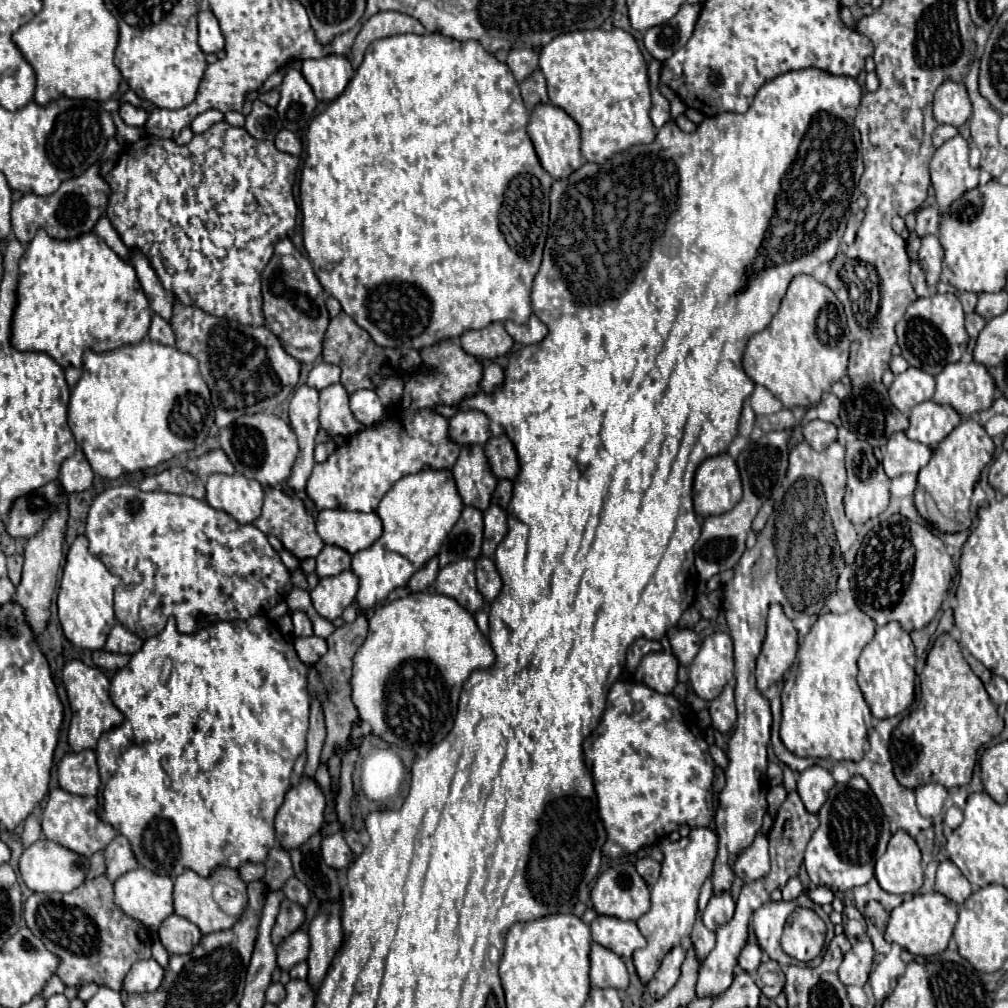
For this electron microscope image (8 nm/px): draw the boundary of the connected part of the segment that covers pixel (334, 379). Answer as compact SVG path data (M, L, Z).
M316 363L314 369L310 371L308 375L308 385L322 391L324 387L332 385L332 383L338 383L340 381L340 369L336 365L330 365L330 363Z

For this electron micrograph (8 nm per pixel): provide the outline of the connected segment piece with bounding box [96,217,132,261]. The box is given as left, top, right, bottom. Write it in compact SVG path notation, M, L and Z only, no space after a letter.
M102 217L102 219L96 223L96 233L110 245L110 249L114 249L114 253L118 253L124 261L130 261L132 251L120 241L118 233L112 229L112 225L110 225L110 221L108 221L106 217Z

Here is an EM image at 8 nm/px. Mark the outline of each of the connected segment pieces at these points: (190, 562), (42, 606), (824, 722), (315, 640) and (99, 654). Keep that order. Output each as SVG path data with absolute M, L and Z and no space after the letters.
M132 485L106 489L94 499L88 511L86 537L90 551L100 555L106 569L122 579L114 595L116 619L144 641L162 633L170 615L176 617L178 631L190 635L220 619L236 621L264 615L284 601L292 589L288 569L262 531L254 525L240 525L224 511L212 509L206 501L186 495L144 493Z
M60 505L56 513L52 513L42 531L38 535L34 535L32 539L28 539L26 549L24 549L24 571L22 571L22 581L16 587L16 599L18 605L22 605L22 609L26 609L26 621L34 633L34 637L38 637L50 621L50 601L56 589L56 573L60 567L60 559L62 559L62 541L64 541L64 531L66 531L66 519L68 519L68 509L66 505Z
M852 609L842 615L824 613L812 625L812 629L808 631L798 649L793 666L784 677L784 687L781 692L782 719L779 734L786 749L790 749L790 753L794 753L796 757L822 757L822 759L830 757L834 761L860 761L870 751L868 733L872 727L886 743L889 753L891 735L898 726L900 718L895 716L881 721L876 720L870 708L866 709L867 703L858 685L856 661L872 637L874 637L874 621L866 617L866 613L862 613L860 609Z
M312 635L312 637L298 637L294 641L294 647L296 647L298 657L306 665L314 665L326 653L326 639L316 637L316 635Z
M104 649L92 653L92 661L100 669L122 669L122 665L126 665L126 661L130 661L130 657L122 653L108 653Z

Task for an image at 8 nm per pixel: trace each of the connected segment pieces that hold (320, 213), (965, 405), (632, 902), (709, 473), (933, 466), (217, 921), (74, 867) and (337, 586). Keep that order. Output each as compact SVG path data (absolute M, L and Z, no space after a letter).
M404 33L376 39L366 49L364 61L344 93L330 101L328 107L312 119L306 133L308 157L300 175L304 247L324 291L338 299L342 309L354 317L354 321L364 327L378 345L402 351L424 349L448 339L458 339L462 333L482 329L494 321L528 321L532 313L530 289L534 275L538 273L548 235L548 193L552 185L552 177L542 169L526 133L528 123L530 113L522 103L520 87L508 65L498 63L496 57L486 53L478 41L456 41L440 33Z
M952 363L936 375L934 403L950 405L962 417L984 411L994 401L994 381L980 363Z
M622 863L604 871L594 889L592 905L598 915L636 921L650 909L650 891L632 863Z
M728 453L702 461L694 477L694 509L698 515L718 515L730 511L742 497L740 473Z
M964 419L932 453L930 463L918 473L918 497L922 495L930 495L932 501L936 503L936 507L926 507L926 501L920 499L920 503L916 503L916 509L920 511L920 515L928 521L932 521L932 525L938 531L944 533L956 533L956 531L964 531L970 527L970 515L968 515L968 505L970 505L970 495L972 489L980 477L980 471L984 469L984 465L988 461L992 461L994 457L994 441L992 437L986 433L986 429L972 421L972 419Z
M218 867L214 871L212 877L204 879L200 875L196 875L194 871L186 869L180 877L176 877L174 881L174 913L180 915L180 917L186 917L188 921L192 921L194 925L198 925L198 929L202 931L202 935L206 933L214 933L214 931L222 931L222 929L230 929L234 925L234 921L238 921L236 917L230 917L228 913L224 913L220 909L220 905L214 901L212 897L212 889L216 883L228 883L230 887L234 887L238 893L244 893L246 891L246 885L244 881L238 877L238 871L236 869L230 869L230 867Z
M38 839L34 845L26 847L22 857L20 857L20 875L26 883L26 887L34 893L68 893L72 889L76 889L78 885L82 885L84 877L86 877L88 865L86 861L76 855L74 851L50 841L50 839Z
M342 571L334 577L320 579L320 583L310 591L314 609L328 621L334 621L342 611L356 601L358 577L352 571Z

